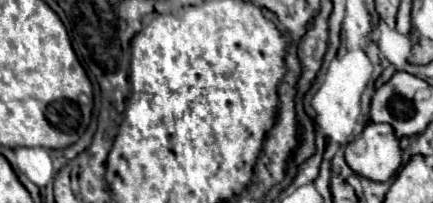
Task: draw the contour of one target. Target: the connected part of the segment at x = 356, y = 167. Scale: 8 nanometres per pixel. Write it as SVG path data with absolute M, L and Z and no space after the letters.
M372 122L346 146L344 156L354 174L374 182L390 180L402 162L402 150L394 132L386 124Z

